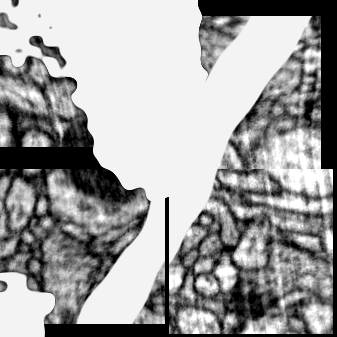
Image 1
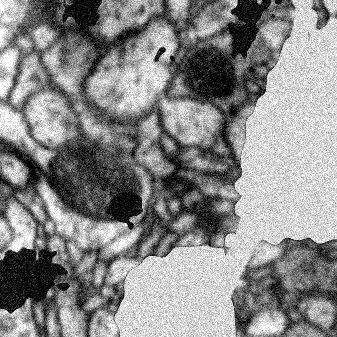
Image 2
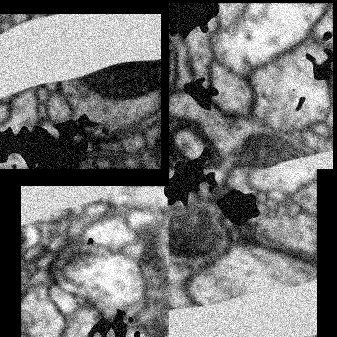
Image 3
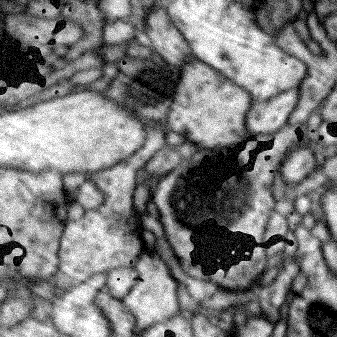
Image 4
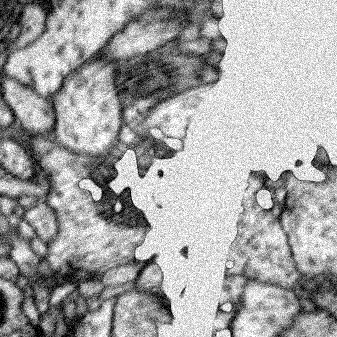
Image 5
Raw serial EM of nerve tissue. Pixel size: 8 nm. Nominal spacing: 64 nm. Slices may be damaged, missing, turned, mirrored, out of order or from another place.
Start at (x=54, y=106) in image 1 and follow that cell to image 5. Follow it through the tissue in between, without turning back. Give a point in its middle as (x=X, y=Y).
(x=35, y=116)

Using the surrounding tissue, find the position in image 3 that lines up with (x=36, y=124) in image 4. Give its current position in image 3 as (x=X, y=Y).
(x=273, y=276)

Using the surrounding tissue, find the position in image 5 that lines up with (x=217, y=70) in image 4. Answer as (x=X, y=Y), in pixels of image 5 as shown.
(x=87, y=57)

